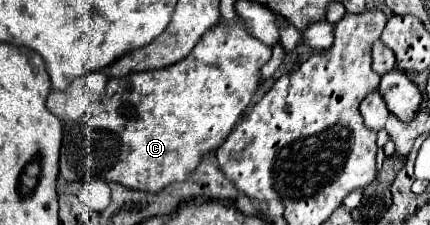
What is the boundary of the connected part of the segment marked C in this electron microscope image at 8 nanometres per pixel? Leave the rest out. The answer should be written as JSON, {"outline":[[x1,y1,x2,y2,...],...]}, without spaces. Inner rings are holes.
{"outline":[[238,17,232,25,220,23,210,29,202,41,198,41,196,49,176,65,110,79,104,97,92,101,92,109,78,123,64,125,62,153,70,169,82,183,90,179,116,181,148,193,156,193,174,181,186,181,198,167,202,155,218,149,232,127,242,119,242,113,260,85,260,67,270,57,272,49,248,35,242,17]]}

